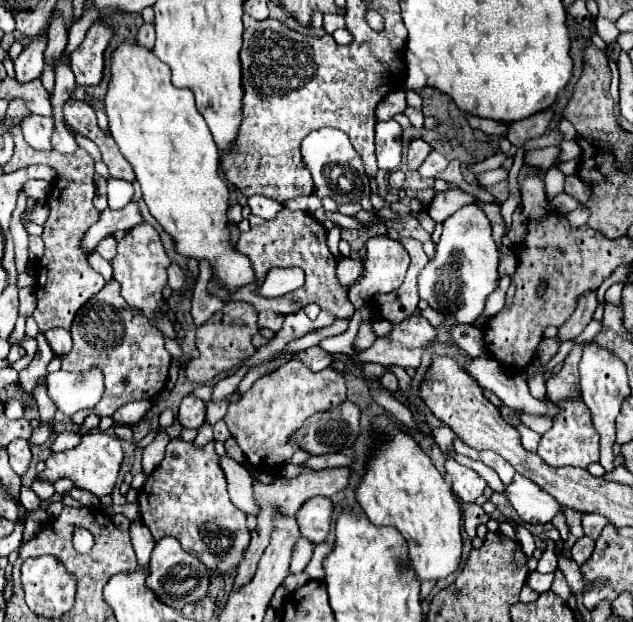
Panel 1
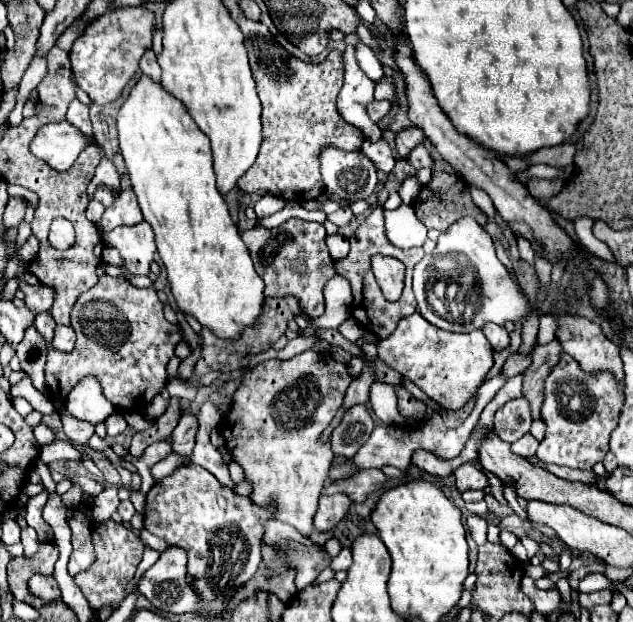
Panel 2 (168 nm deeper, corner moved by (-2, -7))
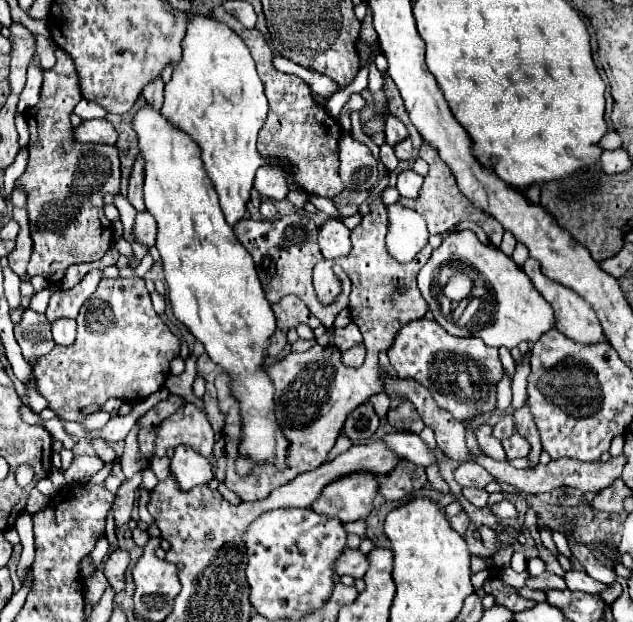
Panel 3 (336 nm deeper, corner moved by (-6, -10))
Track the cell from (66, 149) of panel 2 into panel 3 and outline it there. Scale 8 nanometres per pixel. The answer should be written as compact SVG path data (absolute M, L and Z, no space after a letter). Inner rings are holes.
M92 119L84 121L80 127L74 129L76 141L80 143L106 143L114 145L118 141L118 133L108 119Z

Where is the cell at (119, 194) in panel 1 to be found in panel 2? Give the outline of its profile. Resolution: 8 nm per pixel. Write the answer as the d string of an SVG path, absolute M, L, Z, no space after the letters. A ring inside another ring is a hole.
M104 186L104 188L96 190L96 192L94 192L94 198L96 198L98 202L102 202L104 206L112 206L112 204L116 202L116 196L114 196L114 192L110 190L110 186Z

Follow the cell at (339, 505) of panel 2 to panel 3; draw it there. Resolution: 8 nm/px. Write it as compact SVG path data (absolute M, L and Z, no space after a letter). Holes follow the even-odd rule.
M356 471L328 483L316 503L312 503L312 509L324 515L332 515L342 523L366 519L374 509L378 487L378 475Z

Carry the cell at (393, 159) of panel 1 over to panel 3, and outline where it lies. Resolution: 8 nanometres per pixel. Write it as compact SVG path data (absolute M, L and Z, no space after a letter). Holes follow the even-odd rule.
M384 143L380 147L380 159L382 159L382 163L386 165L388 171L394 171L396 165L398 165L398 159L396 159L396 155L394 155L394 151L392 151L392 147L388 143Z

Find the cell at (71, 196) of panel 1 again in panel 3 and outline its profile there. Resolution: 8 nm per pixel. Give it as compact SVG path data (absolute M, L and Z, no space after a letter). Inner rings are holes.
M56 51L56 65L48 71L44 71L44 81L40 89L40 101L28 109L28 125L30 125L30 143L28 153L30 161L20 177L20 185L24 185L28 193L28 217L30 217L30 237L32 237L32 257L28 263L28 275L42 275L50 279L50 283L60 283L64 271L68 265L74 263L90 263L98 261L110 247L112 247L112 223L104 215L104 195L106 193L120 193L120 159L118 159L118 147L116 145L94 145L94 143L76 143L74 141L74 127L70 121L70 115L76 107L76 103L82 99L76 69L72 67L72 59L64 55L64 51ZM82 175L100 175L100 187L86 197L82 203L78 203L76 197L72 197L70 189L88 189L90 185L82 185Z

